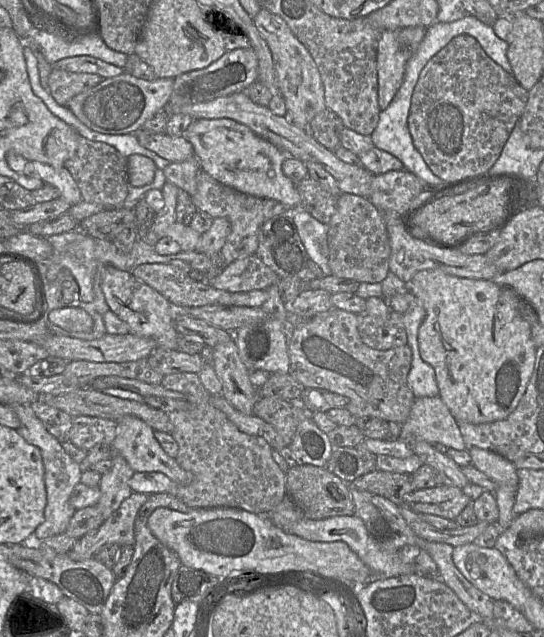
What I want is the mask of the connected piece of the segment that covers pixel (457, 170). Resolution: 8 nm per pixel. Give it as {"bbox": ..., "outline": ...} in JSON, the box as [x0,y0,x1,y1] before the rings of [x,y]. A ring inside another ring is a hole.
{"bbox":[407,34,528,184],"outline":[[[467,34],[454,37],[421,70],[407,117],[416,150],[431,172],[449,184],[484,180],[520,119],[528,91]]]}

